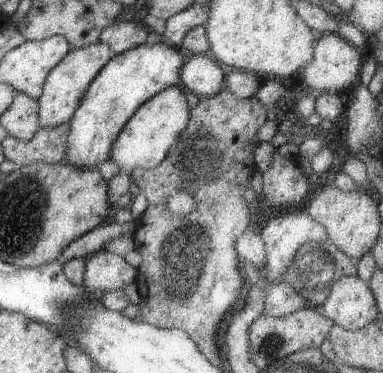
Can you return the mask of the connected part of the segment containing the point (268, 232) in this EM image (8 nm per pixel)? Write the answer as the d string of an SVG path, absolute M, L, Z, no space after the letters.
M306 211L274 213L269 219L264 226L258 228L265 248L263 270L258 276L268 283L278 284L283 282L283 274L290 266L293 256L302 244L308 241L322 244L328 238L325 228L320 223L312 220L312 217Z

